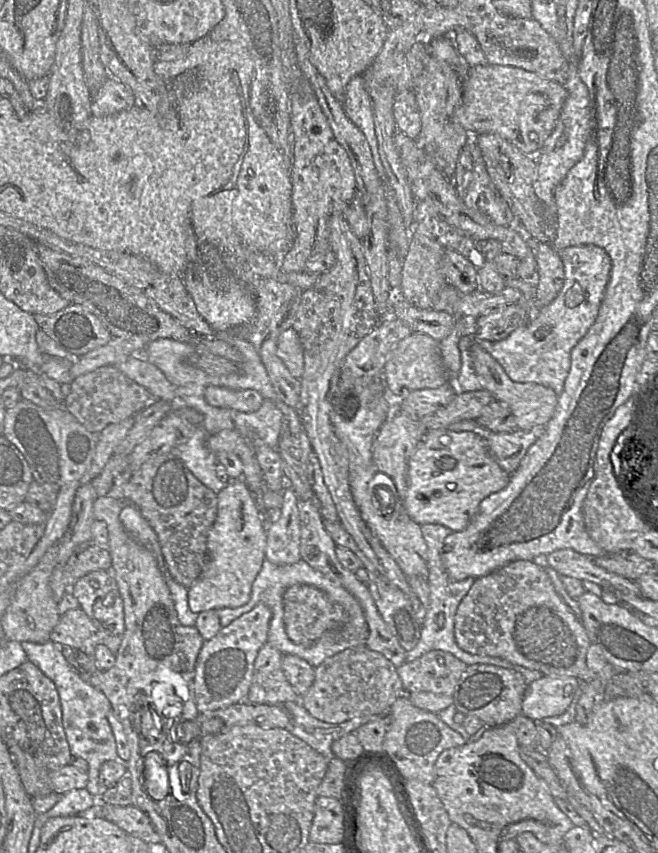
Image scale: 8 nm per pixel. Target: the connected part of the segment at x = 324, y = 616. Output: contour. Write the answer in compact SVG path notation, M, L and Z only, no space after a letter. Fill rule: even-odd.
M297 584L289 587L283 595L283 622L289 639L299 645L310 645L324 633L338 630L348 621L344 607L326 592L309 585Z

